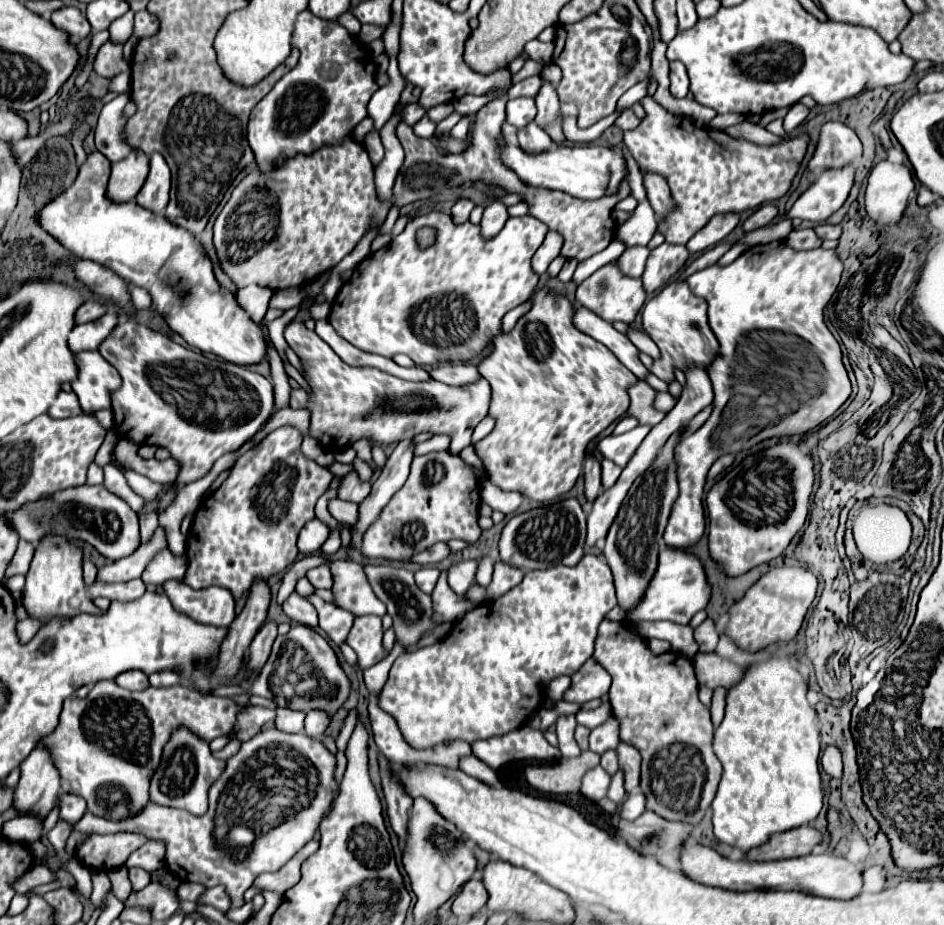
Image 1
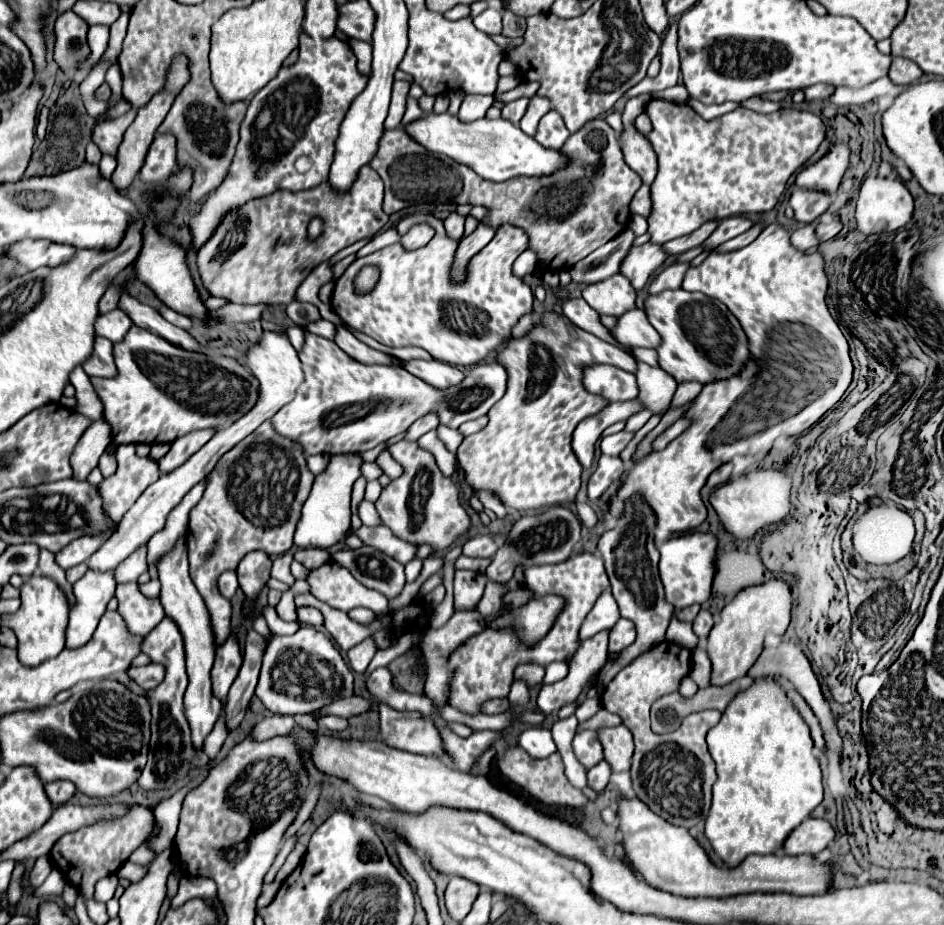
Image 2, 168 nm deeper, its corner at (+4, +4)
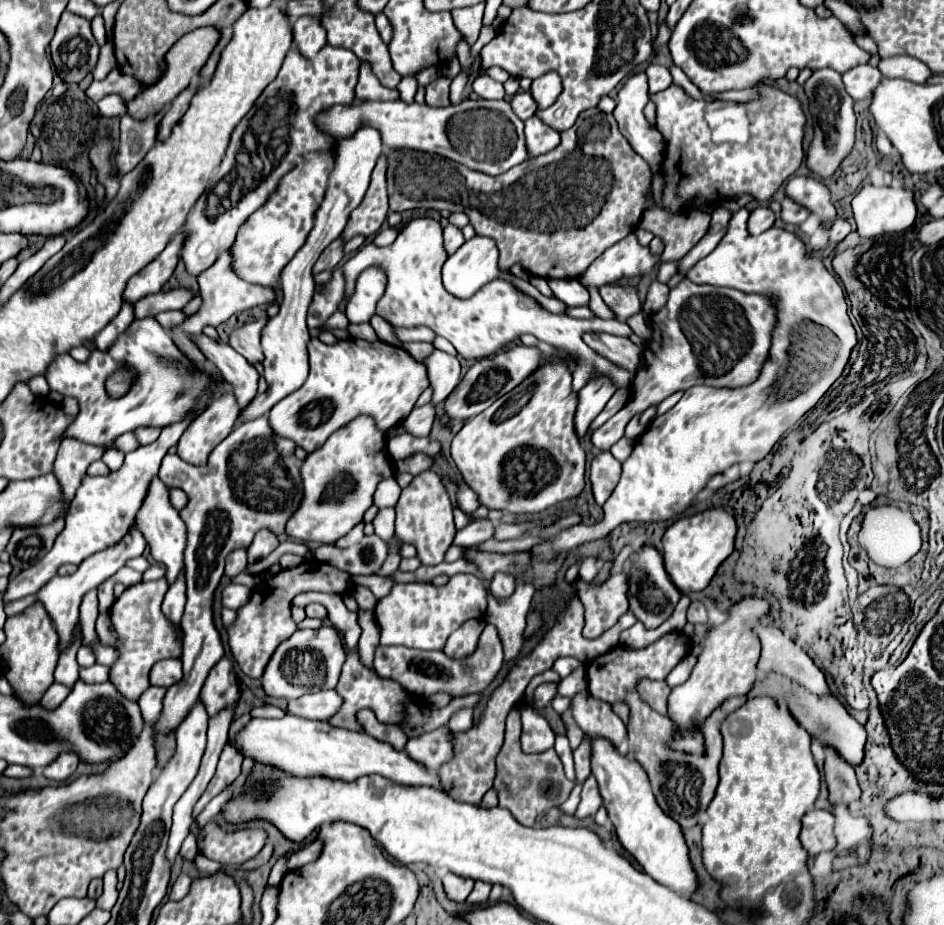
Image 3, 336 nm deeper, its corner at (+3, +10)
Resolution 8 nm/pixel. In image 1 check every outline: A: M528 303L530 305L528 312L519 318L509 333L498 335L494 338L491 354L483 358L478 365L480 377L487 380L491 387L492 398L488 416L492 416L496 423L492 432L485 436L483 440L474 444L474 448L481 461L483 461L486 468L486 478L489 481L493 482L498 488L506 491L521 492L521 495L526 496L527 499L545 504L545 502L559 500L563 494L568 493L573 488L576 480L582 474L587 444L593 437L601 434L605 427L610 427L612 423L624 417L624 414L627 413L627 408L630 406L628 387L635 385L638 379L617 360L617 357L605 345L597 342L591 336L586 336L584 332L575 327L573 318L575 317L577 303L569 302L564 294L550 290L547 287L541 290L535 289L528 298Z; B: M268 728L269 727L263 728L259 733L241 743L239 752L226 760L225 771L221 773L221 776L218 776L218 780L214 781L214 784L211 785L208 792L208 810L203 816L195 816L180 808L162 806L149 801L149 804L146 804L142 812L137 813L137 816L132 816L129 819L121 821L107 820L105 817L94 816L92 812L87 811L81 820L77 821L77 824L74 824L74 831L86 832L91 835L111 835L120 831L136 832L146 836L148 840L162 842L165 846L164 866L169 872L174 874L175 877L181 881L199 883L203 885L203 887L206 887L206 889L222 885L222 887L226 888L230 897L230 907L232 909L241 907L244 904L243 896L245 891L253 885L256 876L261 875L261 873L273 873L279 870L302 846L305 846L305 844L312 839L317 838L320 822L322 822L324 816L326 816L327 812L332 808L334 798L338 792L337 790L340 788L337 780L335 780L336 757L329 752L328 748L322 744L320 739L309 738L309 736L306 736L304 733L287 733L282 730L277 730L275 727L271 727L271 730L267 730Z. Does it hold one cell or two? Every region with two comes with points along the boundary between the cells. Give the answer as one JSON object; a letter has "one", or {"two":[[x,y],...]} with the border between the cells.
{"A":"one","B":"one"}

